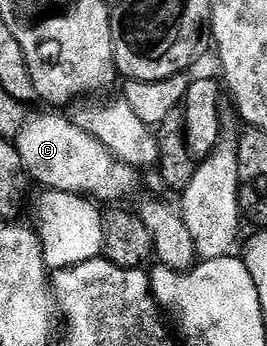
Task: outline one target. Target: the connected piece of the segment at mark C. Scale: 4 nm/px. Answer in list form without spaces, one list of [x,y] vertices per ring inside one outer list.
[[[46,110],[43,116],[34,116],[18,132],[16,147],[22,159],[25,175],[31,176],[43,189],[52,191],[75,192],[80,196],[93,198],[95,201],[110,200],[106,202],[126,202],[130,195],[138,188],[139,169],[133,168],[118,160],[96,137],[91,136],[85,127],[73,124],[66,116],[53,116],[53,111]]]

